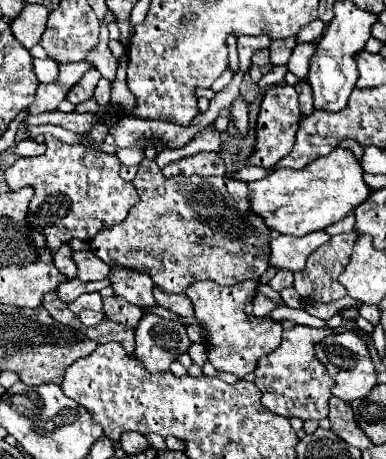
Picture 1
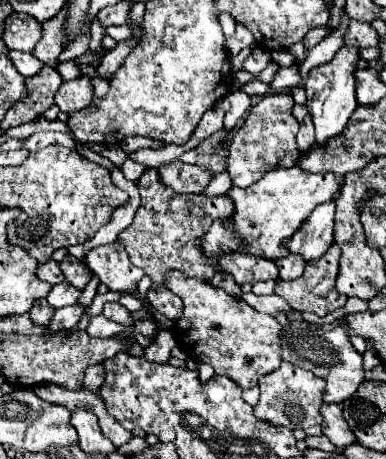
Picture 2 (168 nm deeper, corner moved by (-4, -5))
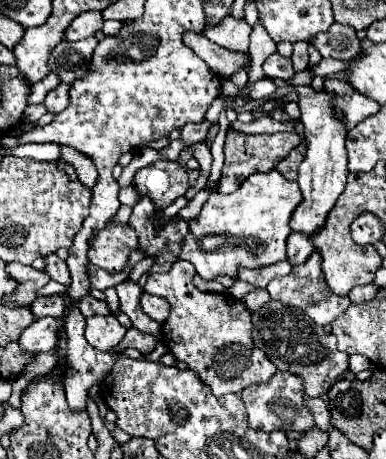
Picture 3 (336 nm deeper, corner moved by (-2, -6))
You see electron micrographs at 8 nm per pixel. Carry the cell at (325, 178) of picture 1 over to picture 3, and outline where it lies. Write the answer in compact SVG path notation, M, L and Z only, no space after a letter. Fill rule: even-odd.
M276 170L248 176L234 194L224 196L212 192L202 212L190 222L190 234L184 238L178 258L192 262L204 280L216 276L238 280L238 268L260 268L286 260L288 220L300 202L302 194L298 184L286 180ZM208 236L218 236L216 246L210 250L202 244Z

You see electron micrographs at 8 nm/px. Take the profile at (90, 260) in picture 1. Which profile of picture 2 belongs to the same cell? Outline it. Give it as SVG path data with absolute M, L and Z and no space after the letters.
M68 255L68 257L60 263L60 267L62 267L62 273L64 273L66 281L72 283L72 285L78 287L78 289L84 289L84 283L88 283L88 275L92 275L90 269L82 263L82 259L76 259L76 257L72 257L72 255Z

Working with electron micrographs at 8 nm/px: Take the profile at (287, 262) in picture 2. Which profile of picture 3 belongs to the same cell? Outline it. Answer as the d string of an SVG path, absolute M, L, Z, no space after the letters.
M290 232L288 236L288 262L302 264L310 254L314 252L314 246L310 244L308 236L302 236L302 232Z

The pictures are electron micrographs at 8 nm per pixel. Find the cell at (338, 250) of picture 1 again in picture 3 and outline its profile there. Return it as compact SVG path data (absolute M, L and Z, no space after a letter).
M312 252L310 258L300 264L300 266L294 266L292 272L284 278L276 278L268 284L268 292L274 300L280 300L282 304L286 306L292 306L292 308L298 308L302 310L310 320L314 320L318 326L326 326L330 324L334 318L338 318L342 312L346 312L346 308L352 304L350 298L340 298L336 296L334 292L330 292L326 280L324 280L324 274L322 274L322 258L318 252Z

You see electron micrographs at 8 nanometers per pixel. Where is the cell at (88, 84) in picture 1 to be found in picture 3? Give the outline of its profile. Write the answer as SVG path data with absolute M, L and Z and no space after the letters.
M58 84L54 90L50 90L42 102L46 106L48 112L52 114L58 114L62 112L68 104L70 104L70 98L68 98L68 86L66 84Z

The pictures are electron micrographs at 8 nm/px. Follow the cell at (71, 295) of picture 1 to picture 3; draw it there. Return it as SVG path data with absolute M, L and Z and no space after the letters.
M58 294L56 296L38 296L30 310L34 312L34 320L46 318L46 316L60 318L60 316L64 316L64 300Z

